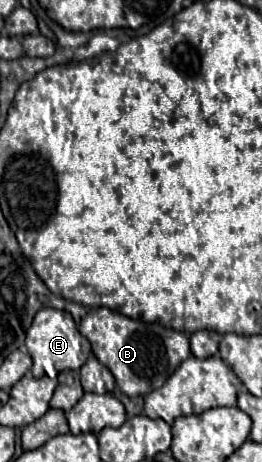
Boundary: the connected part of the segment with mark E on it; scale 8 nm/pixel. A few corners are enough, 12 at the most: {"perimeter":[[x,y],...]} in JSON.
{"perimeter":[[37,311],[27,331],[33,369],[57,381],[91,344],[67,311]]}

